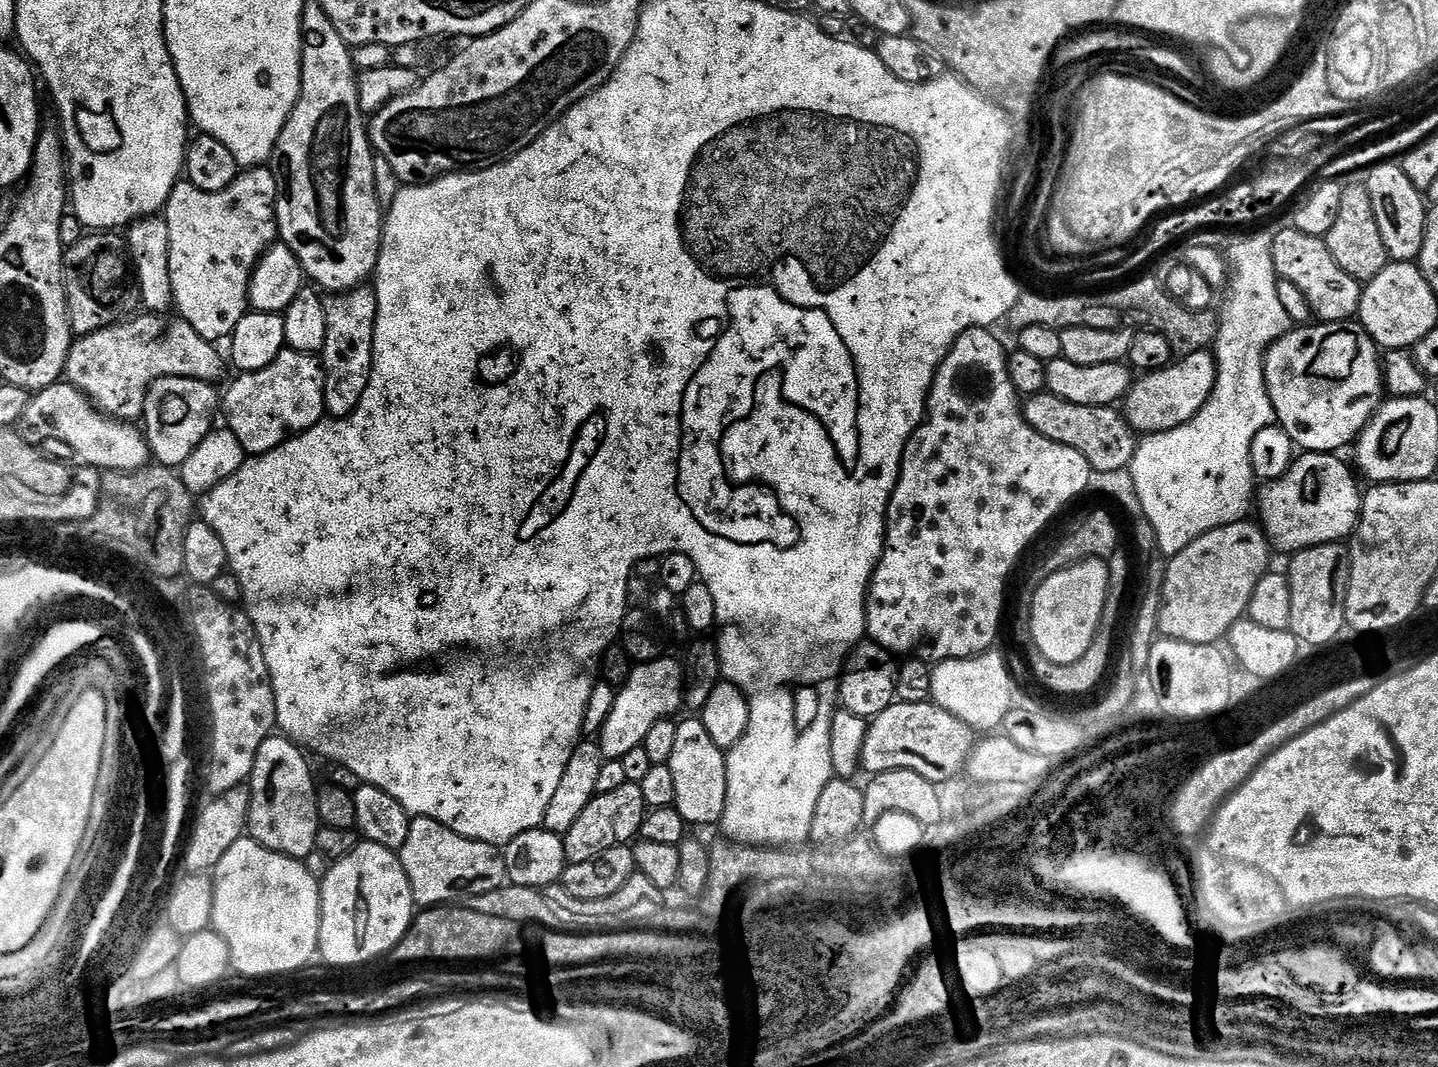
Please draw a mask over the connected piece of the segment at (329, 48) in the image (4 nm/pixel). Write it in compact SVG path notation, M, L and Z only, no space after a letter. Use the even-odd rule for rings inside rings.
M308 2L304 6L300 97L286 126L282 126L270 167L276 175L278 236L298 258L305 277L328 294L361 287L367 281L364 279L376 271L386 216L374 190L374 149L366 115L360 108L360 81L352 60L352 48L342 34L334 30L334 22L330 22L319 2Z

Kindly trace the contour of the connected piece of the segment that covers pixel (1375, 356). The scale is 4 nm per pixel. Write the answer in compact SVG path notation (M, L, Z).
M1355 319L1334 322L1333 324L1316 322L1311 326L1293 327L1285 336L1275 340L1268 348L1268 354L1264 357L1264 377L1270 394L1270 402L1276 411L1279 427L1283 428L1286 435L1292 439L1293 445L1304 452L1330 452L1336 454L1341 451L1339 448L1344 448L1347 444L1349 447L1356 437L1360 435L1360 431L1372 421L1372 415L1376 413L1376 409L1380 407L1386 396L1381 353L1378 351L1376 343L1366 334L1364 327Z

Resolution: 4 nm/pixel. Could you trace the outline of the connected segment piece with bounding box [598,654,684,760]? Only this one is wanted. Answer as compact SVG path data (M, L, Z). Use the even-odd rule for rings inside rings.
M668 654L659 659L637 663L630 678L619 685L614 710L600 727L598 743L605 760L623 760L630 750L643 745L654 722L675 717L676 711L684 708L684 666L679 659L671 660Z

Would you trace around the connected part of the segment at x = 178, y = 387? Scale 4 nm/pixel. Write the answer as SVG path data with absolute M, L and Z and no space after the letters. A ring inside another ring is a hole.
M160 376L148 388L144 399L142 428L148 438L153 461L179 469L195 448L214 428L212 419L218 416L218 392L207 380L194 377Z

